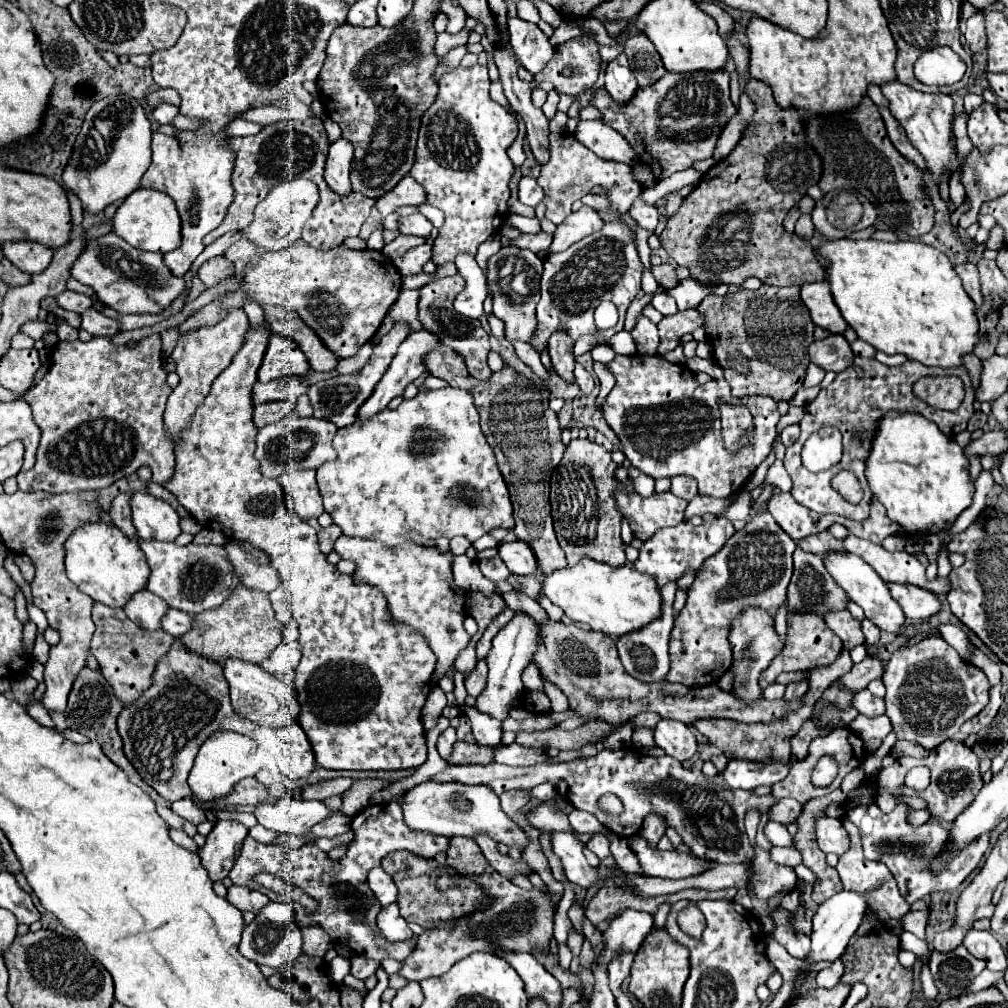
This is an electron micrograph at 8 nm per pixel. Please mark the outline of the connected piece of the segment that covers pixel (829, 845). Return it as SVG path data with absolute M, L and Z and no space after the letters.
M820 818L816 822L816 840L822 852L844 854L850 850L850 836L838 818Z

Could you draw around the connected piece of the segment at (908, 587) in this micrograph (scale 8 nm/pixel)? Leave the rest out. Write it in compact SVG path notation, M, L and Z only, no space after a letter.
M886 582L886 586L890 588L892 598L904 610L906 618L910 618L914 622L926 620L928 616L932 616L940 610L940 600L924 588L918 588L914 584L896 584L896 582L894 584Z

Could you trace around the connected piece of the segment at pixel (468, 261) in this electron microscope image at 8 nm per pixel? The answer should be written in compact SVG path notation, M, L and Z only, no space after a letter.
M458 256L458 260L454 264L458 268L458 274L466 282L464 290L454 300L454 308L468 318L480 318L484 314L482 304L488 296L484 270L476 264L474 256Z

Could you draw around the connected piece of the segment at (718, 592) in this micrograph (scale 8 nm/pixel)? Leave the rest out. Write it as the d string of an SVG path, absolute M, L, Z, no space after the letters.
M758 512L744 530L736 532L718 554L710 556L706 564L696 572L694 584L688 590L688 600L682 612L676 616L672 634L670 634L670 676L666 680L680 682L686 686L702 686L714 684L718 678L730 668L732 664L732 646L728 642L730 626L734 618L738 618L744 608L756 606L768 612L772 618L776 616L778 608L786 600L786 588L792 578L792 552L796 542L778 528L774 518L768 512Z

